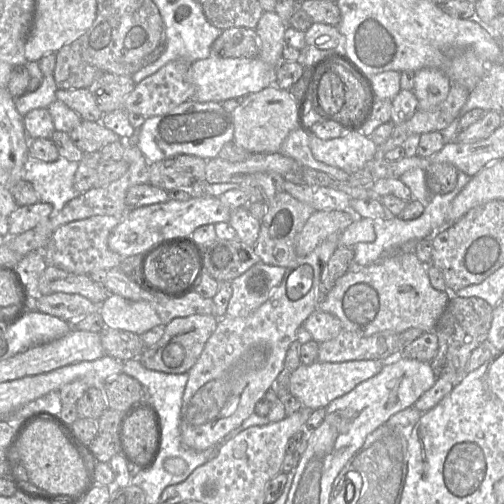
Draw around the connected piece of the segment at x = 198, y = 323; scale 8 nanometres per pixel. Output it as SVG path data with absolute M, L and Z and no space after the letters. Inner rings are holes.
M212 314L174 318L165 325L161 339L154 346L146 348L137 359L150 370L169 374L187 373L197 362L217 324L218 319Z

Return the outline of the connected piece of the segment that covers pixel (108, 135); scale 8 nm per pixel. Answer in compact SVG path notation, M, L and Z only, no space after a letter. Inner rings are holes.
M82 120L68 134L74 144L84 153L98 152L104 146L122 140L116 133L106 128L101 121Z

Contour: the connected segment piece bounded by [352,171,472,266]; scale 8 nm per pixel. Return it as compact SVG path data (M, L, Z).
M458 171L456 187L450 193L444 195L431 195L429 201L426 203L424 212L416 219L402 220L398 216L389 216L384 219L373 220L376 238L373 242L359 242L352 247L354 250L353 265L365 266L375 263L387 255L396 253L401 245L411 240L432 239L432 236L437 231L442 230L443 227L447 227L449 206L471 178L464 172Z

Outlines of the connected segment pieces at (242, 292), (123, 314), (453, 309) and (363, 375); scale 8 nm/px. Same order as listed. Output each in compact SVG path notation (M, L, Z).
M259 262L231 282L232 296L226 316L246 317L268 300L287 271L281 266Z
M110 294L100 305L99 313L106 328L139 336L161 324L157 312L148 302L133 301L116 294Z
M450 297L433 330L438 338L438 350L430 365L437 378L443 377L455 386L467 375L465 367L469 357L487 339L492 317L493 307L481 298Z
M352 360L345 362L319 362L310 365L301 364L290 376L289 391L301 401L303 408L315 410L326 408L334 399L345 395L358 384L377 375L384 362L377 360Z

